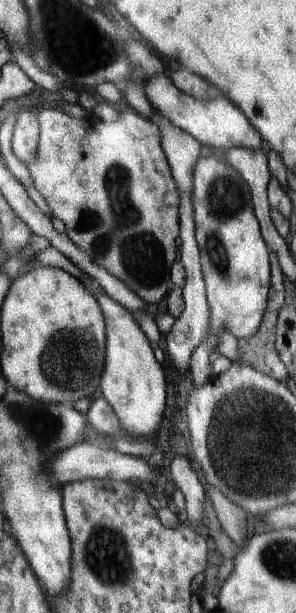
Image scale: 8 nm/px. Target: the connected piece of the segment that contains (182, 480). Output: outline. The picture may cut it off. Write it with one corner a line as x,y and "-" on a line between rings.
176,455
173,458
169,471
177,488
184,494
185,508
188,513
187,519
199,521
202,524
202,511
207,495
204,493
202,483
200,483
200,477
183,455

